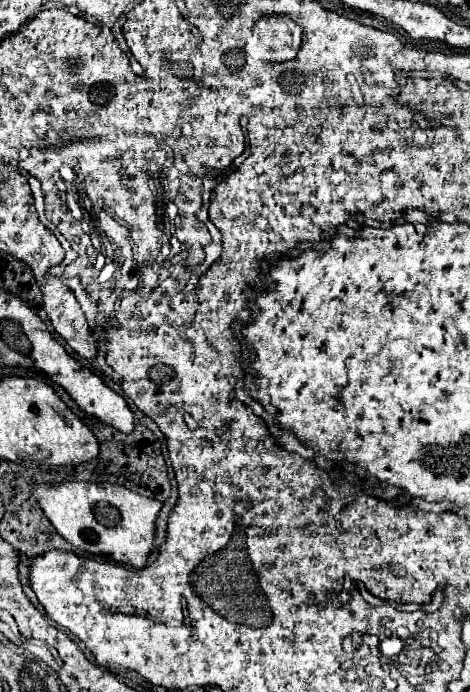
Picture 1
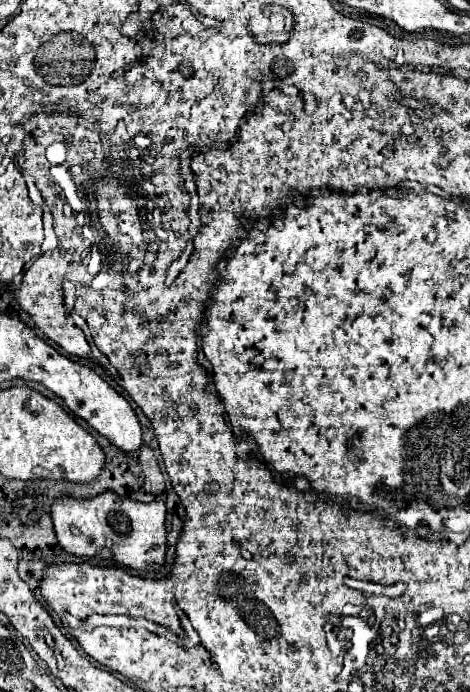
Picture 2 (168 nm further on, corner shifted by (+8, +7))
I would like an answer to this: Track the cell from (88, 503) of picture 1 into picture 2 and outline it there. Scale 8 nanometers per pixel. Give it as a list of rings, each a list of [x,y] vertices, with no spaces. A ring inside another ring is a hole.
[[[103,492],[95,498],[61,496],[51,506],[51,518],[61,548],[73,556],[97,556],[139,570],[157,570],[165,560],[167,530],[163,502],[137,502],[115,492]]]

